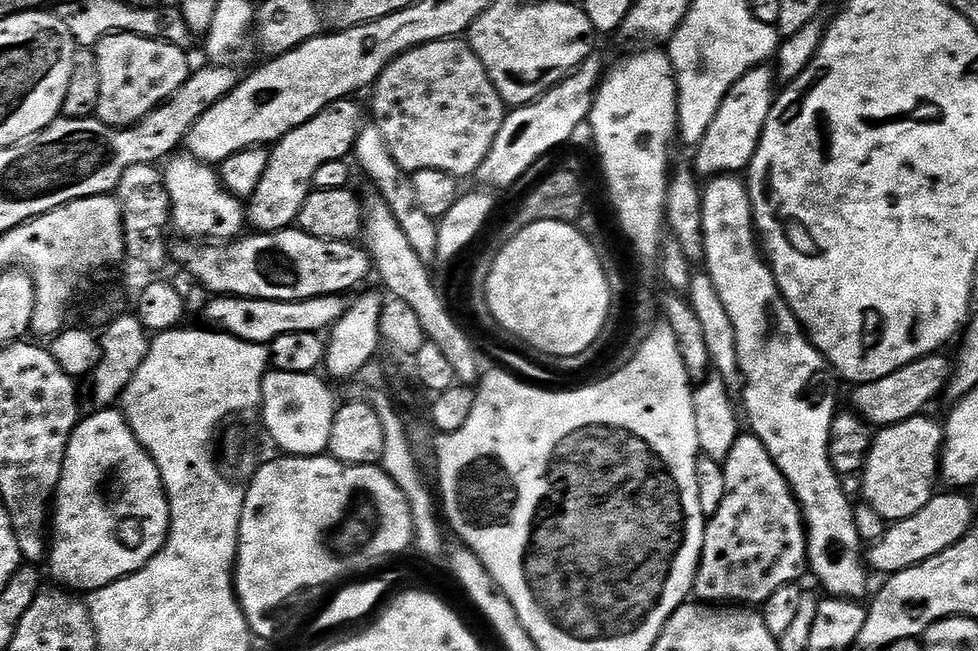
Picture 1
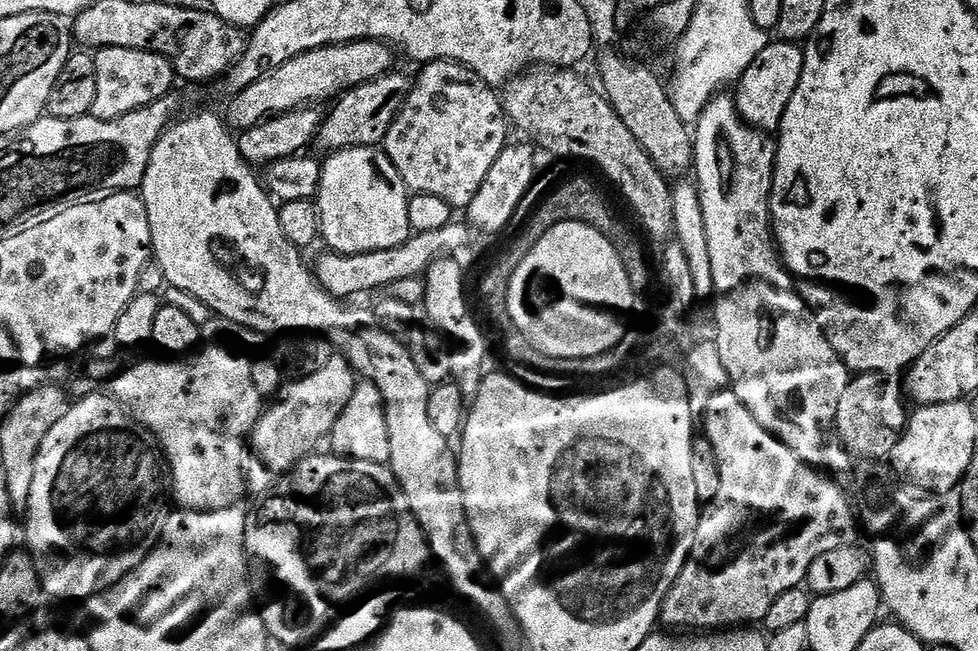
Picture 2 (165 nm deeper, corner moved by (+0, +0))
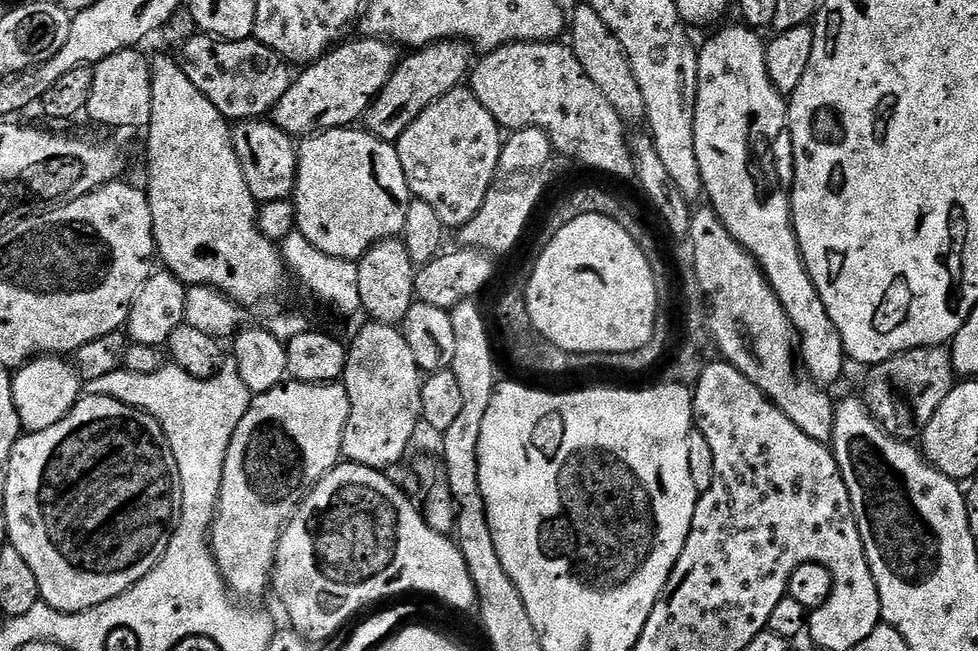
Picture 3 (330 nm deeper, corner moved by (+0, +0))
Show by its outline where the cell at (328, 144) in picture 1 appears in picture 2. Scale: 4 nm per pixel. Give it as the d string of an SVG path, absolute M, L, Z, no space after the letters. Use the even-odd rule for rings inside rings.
M393 70L382 74L376 80L345 91L333 103L337 104L321 119L320 133L316 136L315 143L328 148L329 153L337 152L339 148L375 148L383 145L386 134L394 118L398 118L412 85L413 81L409 77L407 80L399 70Z

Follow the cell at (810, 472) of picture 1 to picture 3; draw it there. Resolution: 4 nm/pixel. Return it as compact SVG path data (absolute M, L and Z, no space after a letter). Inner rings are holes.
M747 26L739 27L722 29L717 36L712 36L705 42L704 48L702 44L698 52L698 90L696 91L696 109L694 110L694 154L698 154L698 170L702 170L704 196L706 197L707 203L716 211L718 218L726 226L726 230L757 260L761 270L764 271L765 278L768 280L768 285L776 291L776 296L782 302L786 314L792 320L792 327L795 335L798 337L798 356L802 361L803 367L806 369L807 375L815 380L817 384L829 386L828 384L834 383L844 372L844 364L846 365L844 343L834 326L834 322L830 322L830 314L826 314L826 306L822 306L822 298L818 294L818 290L806 270L804 259L800 253L800 247L796 241L796 231L792 225L792 206L789 197L786 195L785 189L783 192L780 189L779 182L776 181L776 156L772 153L772 147L775 146L776 139L780 136L780 131L783 128L785 131L786 125L788 124L788 100L770 82L770 74L766 70L765 41L763 39L760 41L756 37L759 35L753 29Z

